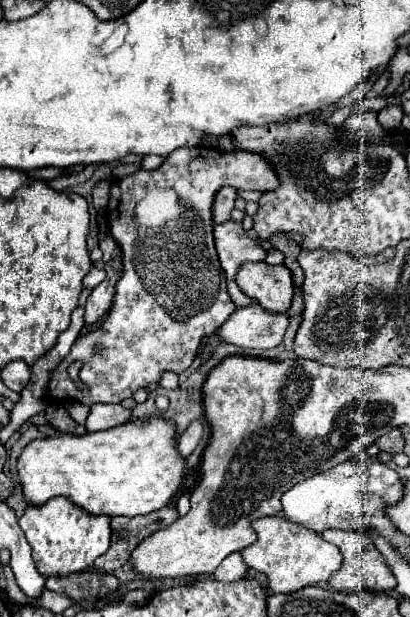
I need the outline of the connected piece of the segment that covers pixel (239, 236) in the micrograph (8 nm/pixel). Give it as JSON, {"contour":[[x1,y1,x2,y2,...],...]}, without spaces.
{"contour":[[228,220,220,226,214,226,214,242,220,258,220,266,226,272,226,278,234,278,240,264,244,262,260,262,266,258,266,250,258,246,242,226,234,220]]}

